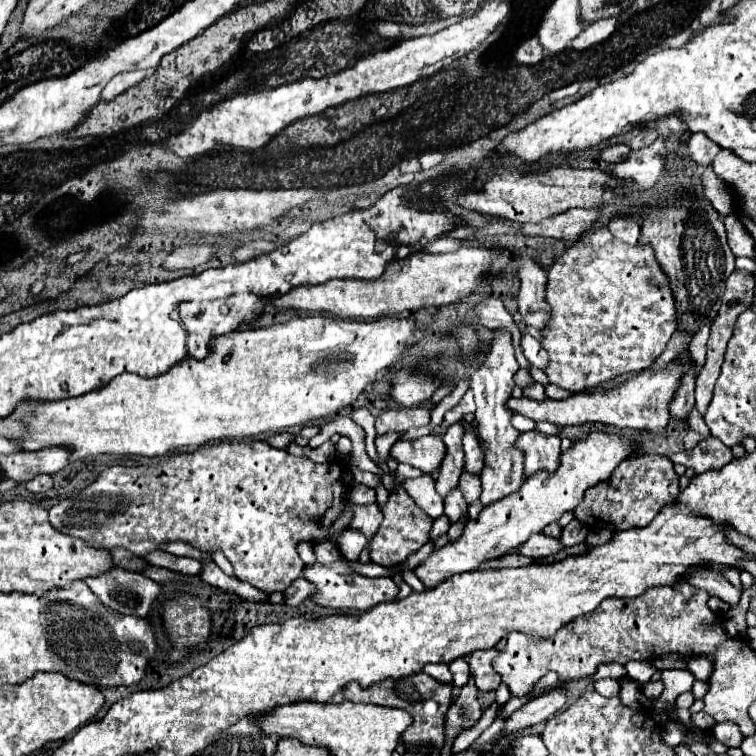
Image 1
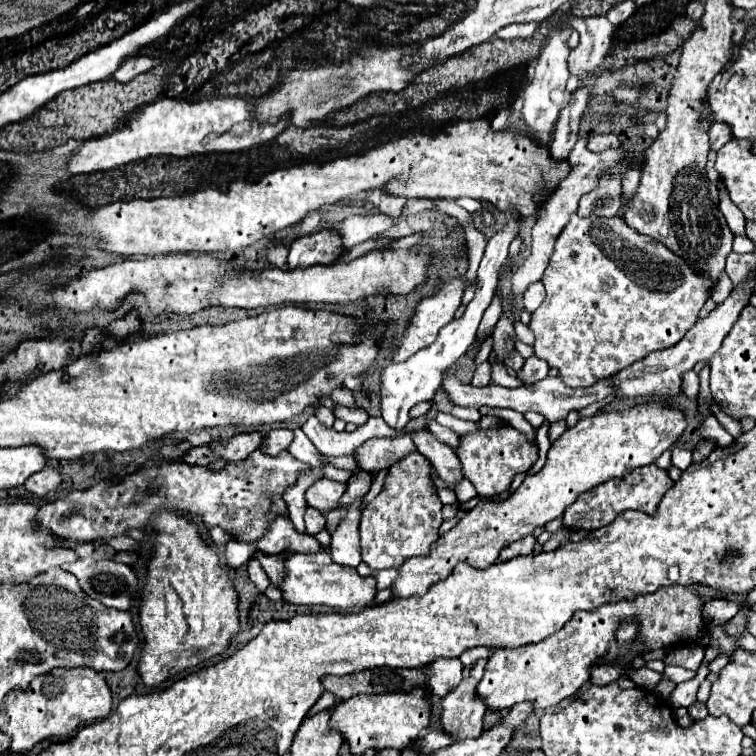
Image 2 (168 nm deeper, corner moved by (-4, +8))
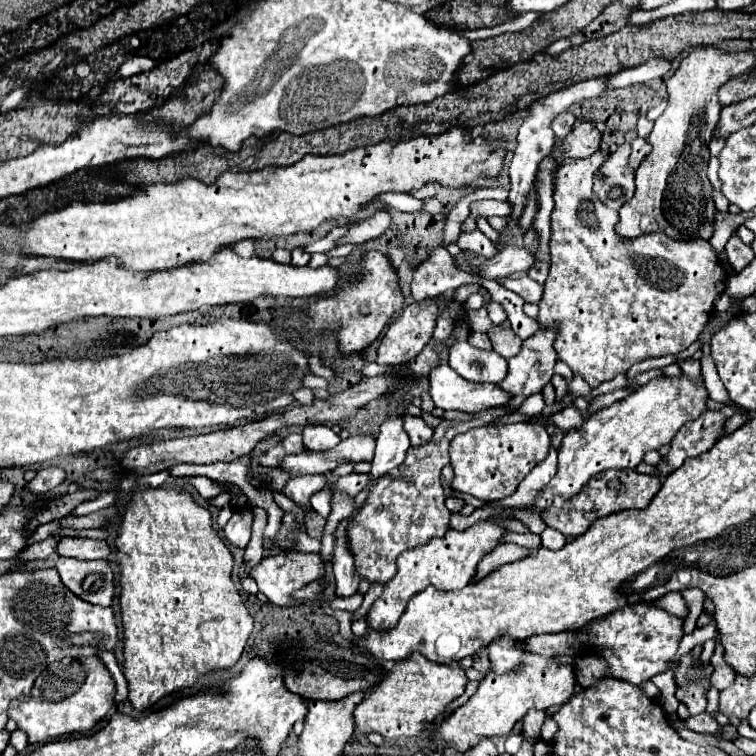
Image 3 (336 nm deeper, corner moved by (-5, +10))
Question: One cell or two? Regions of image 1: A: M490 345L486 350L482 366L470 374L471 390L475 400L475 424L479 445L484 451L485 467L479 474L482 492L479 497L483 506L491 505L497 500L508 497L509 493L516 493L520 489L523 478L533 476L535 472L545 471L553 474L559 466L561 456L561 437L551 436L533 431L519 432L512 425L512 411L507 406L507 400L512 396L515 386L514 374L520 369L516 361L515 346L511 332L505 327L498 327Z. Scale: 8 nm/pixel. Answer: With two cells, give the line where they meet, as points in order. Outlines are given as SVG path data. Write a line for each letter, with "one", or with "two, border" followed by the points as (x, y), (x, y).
A: two, border (520, 432), (516, 438), (515, 445), (524, 454), (523, 473), (525, 476)

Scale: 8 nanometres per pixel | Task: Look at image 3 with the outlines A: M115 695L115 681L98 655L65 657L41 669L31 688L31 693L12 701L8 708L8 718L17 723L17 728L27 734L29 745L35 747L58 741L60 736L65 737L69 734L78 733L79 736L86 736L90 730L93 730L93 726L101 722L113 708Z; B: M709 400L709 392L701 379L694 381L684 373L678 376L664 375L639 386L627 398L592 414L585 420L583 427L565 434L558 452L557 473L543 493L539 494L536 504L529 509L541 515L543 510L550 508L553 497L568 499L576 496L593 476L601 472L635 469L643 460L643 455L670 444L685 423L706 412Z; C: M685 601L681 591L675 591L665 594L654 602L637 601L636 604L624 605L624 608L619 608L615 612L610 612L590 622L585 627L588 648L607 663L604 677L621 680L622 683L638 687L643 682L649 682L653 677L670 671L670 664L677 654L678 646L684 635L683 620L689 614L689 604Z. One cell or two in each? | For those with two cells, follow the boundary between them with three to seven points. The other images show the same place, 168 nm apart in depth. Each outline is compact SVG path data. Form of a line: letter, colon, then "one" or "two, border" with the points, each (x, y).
A: one
B: one
C: two, border (653, 603), (668, 611), (682, 620)

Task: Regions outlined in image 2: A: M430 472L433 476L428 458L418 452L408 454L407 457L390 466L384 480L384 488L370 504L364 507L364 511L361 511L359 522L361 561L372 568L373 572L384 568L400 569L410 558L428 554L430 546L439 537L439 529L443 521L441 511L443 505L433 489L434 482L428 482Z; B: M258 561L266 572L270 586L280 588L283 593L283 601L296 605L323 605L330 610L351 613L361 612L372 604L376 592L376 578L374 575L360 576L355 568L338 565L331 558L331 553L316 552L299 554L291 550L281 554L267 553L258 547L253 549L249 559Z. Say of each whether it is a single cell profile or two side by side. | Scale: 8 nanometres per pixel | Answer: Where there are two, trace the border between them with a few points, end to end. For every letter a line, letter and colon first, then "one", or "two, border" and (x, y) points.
A: one
B: two, border (294, 552), (286, 560), (286, 578), (279, 587)

